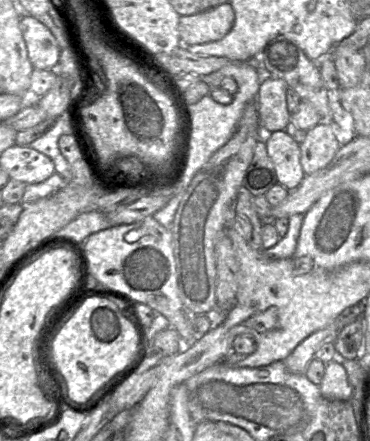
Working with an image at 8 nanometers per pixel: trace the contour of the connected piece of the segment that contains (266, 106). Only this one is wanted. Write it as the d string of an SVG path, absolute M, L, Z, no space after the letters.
M272 76L262 80L257 95L259 123L262 129L270 132L285 131L291 121L287 109L286 91L288 84Z

